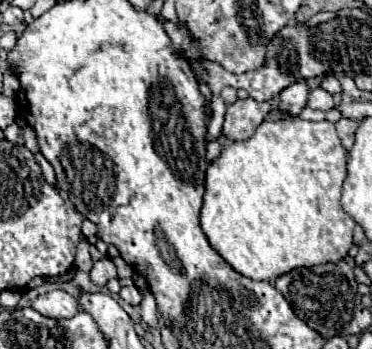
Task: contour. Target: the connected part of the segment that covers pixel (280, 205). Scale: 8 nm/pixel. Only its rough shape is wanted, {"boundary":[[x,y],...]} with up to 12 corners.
{"boundary":[[264,121],[206,171],[200,225],[238,273],[338,263],[346,149]]}

